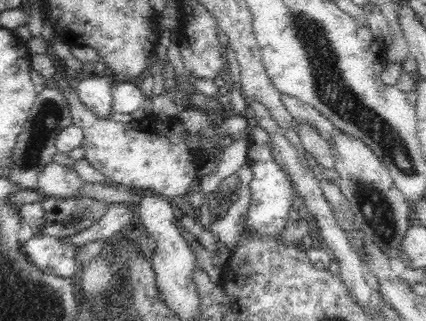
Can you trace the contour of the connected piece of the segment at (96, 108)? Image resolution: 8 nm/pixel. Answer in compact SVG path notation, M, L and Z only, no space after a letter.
M89 73L78 77L76 92L80 102L87 106L96 116L110 120L112 110L112 87L115 78L111 74L90 76Z

